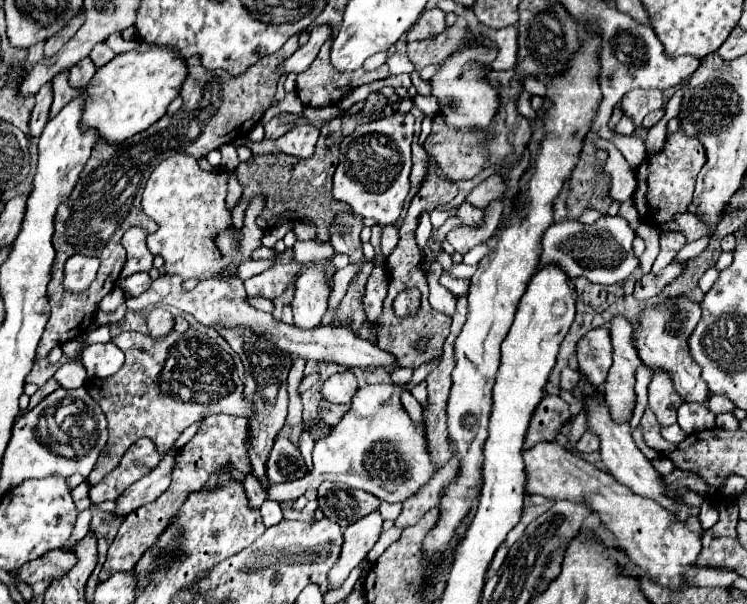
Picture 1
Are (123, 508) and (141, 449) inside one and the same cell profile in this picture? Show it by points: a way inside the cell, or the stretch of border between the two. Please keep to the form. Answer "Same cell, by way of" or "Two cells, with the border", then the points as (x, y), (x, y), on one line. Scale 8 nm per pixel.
Two cells, with the border (116, 501), (133, 483), (142, 479), (143, 475), (149, 474), (149, 471), (154, 469), (156, 464), (159, 464), (162, 456)

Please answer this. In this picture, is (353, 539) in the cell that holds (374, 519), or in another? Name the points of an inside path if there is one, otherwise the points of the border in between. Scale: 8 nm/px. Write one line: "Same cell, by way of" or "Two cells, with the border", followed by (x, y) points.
Same cell, by way of (364, 530)

